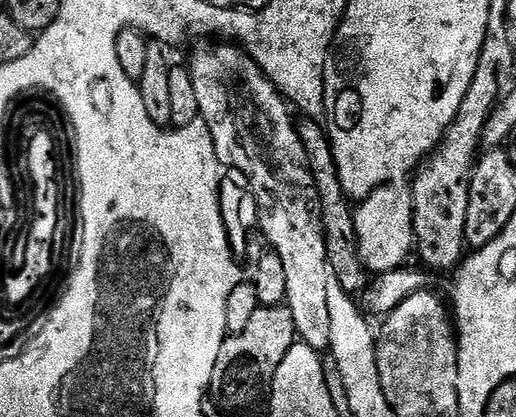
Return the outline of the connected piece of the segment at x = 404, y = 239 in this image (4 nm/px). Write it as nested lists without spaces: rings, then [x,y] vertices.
[[[385,186],[374,190],[355,209],[356,229],[362,262],[369,273],[393,271],[405,267],[408,255],[414,252],[412,235],[412,194],[404,186]]]

